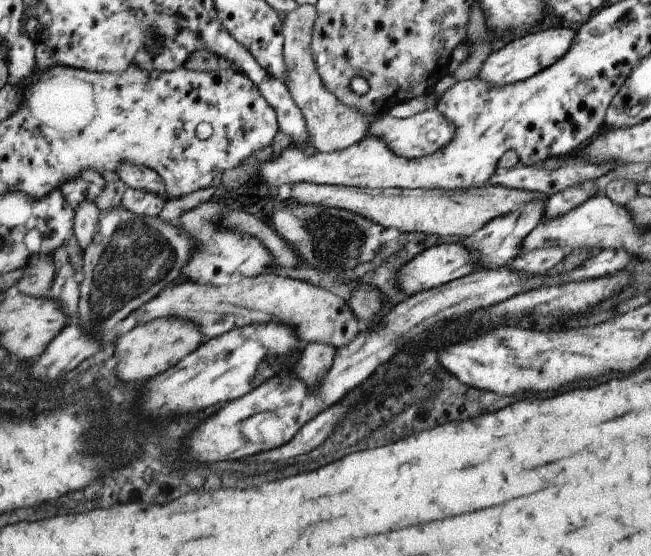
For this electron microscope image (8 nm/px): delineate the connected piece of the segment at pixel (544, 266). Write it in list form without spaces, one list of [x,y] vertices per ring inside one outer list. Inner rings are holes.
[[[545,247],[538,250],[528,250],[521,253],[517,259],[509,263],[510,270],[522,274],[547,275],[554,272],[556,264],[562,261],[567,253],[562,248]]]

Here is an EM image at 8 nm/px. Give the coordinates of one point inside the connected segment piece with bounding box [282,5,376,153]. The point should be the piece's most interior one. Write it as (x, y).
(331, 126)

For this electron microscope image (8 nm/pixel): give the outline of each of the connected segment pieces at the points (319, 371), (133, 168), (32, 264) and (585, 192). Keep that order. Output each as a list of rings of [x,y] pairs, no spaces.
[[[310,342],[303,347],[297,366],[294,364],[293,374],[304,380],[310,390],[316,390],[324,380],[326,372],[332,368],[336,356],[336,348],[330,344]]]
[[[125,164],[120,166],[116,173],[119,174],[120,179],[125,182],[127,187],[142,189],[143,191],[160,195],[165,203],[172,200],[167,193],[163,178],[151,168],[136,164]]]
[[[38,255],[29,260],[29,264],[24,267],[25,275],[17,282],[17,288],[20,293],[30,295],[31,297],[48,297],[51,282],[56,276],[52,255]]]
[[[596,179],[586,180],[578,186],[572,186],[568,190],[554,194],[546,201],[543,220],[554,220],[558,216],[568,214],[572,208],[576,208],[576,206],[580,206],[586,200],[594,197],[594,192],[596,192]]]

